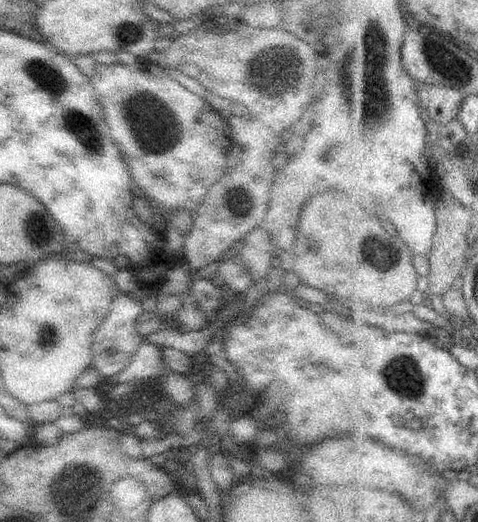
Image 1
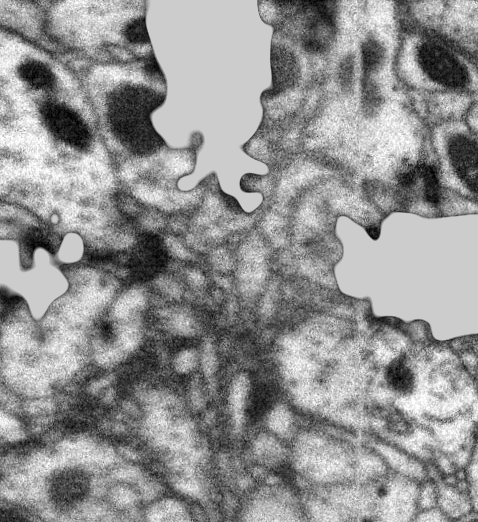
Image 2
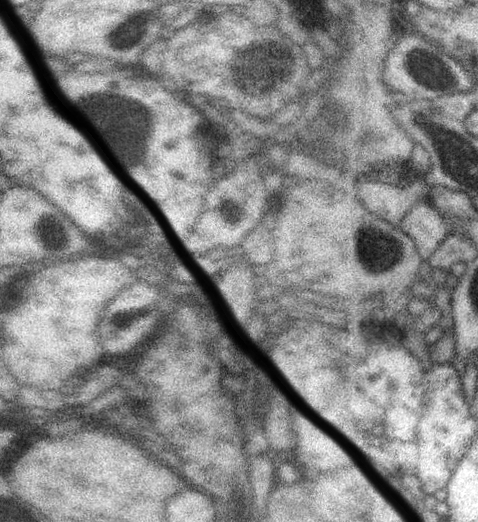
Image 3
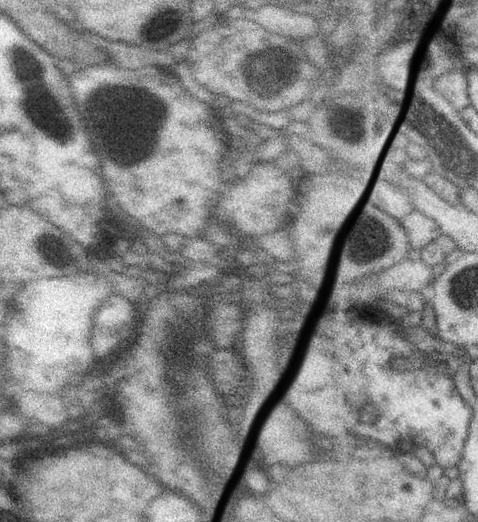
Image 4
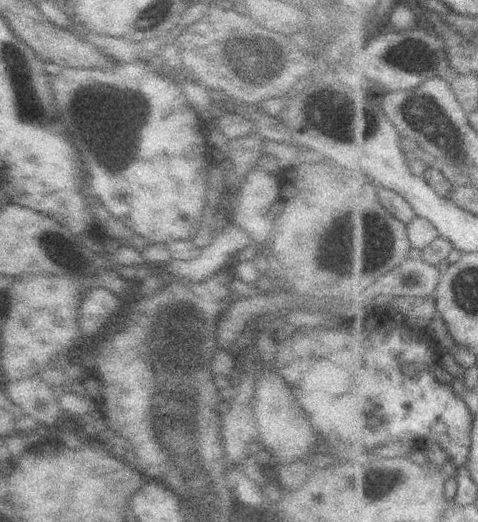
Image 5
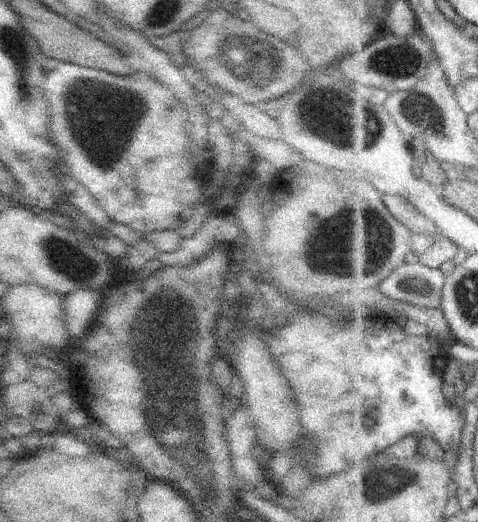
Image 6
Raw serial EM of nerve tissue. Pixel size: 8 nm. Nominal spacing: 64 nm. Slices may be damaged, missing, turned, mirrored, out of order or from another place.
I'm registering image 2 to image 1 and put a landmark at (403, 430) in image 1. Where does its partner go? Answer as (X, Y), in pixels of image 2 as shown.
(398, 433)

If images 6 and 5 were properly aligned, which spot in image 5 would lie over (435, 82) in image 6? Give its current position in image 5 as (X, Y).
(436, 81)

